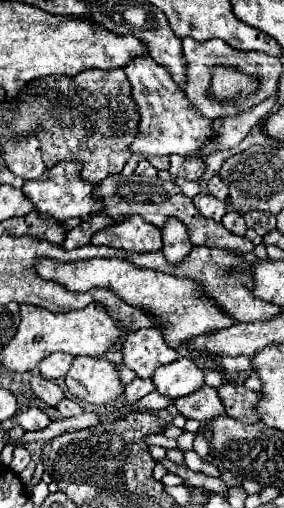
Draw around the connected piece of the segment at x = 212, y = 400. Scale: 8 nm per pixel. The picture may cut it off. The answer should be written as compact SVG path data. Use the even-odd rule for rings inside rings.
M204 386L202 390L198 390L190 396L178 398L174 404L184 418L192 418L192 420L198 420L204 424L208 424L208 420L212 420L212 416L226 414L224 404L218 398L218 392L208 386Z

